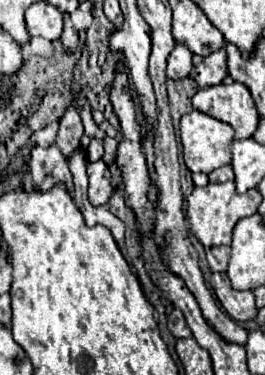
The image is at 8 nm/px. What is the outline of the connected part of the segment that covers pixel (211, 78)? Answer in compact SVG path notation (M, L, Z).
M225 48L203 58L203 62L199 66L195 66L195 70L191 74L191 78L199 84L199 88L217 86L223 82L225 76L227 76L227 50Z

